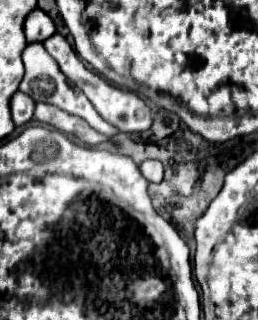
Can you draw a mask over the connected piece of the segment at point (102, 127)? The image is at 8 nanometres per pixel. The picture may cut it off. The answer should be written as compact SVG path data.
M31 43L27 45L27 49L23 51L23 63L25 63L25 77L19 85L19 91L27 93L33 101L43 101L43 103L51 103L71 115L77 115L81 119L85 119L93 129L97 129L99 133L107 135L107 137L113 137L119 133L117 127L113 127L111 123L107 123L103 117L97 115L95 107L91 105L91 101L85 97L85 93L73 83L69 83L69 79L61 73L59 65L55 63L55 59L45 51L45 47L41 43Z

